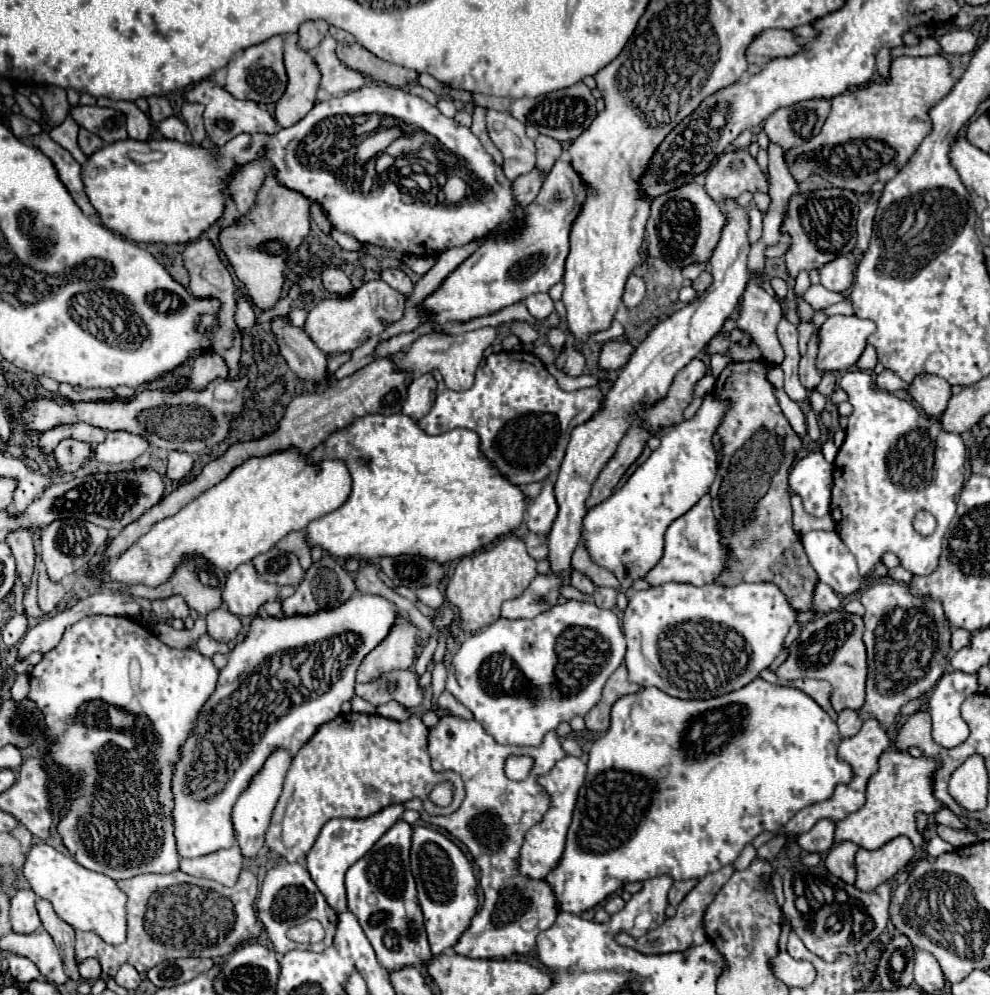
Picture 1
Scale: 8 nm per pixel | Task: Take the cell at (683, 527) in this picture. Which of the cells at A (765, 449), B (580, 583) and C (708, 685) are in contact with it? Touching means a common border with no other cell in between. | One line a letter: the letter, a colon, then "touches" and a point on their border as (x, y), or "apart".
A: touches (718, 536)
B: apart
C: touches (682, 582)

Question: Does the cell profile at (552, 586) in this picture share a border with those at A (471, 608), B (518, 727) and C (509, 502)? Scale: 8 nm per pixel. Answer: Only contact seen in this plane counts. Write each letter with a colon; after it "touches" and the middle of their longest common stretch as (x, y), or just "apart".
A: touches (517, 596)
B: touches (529, 618)
C: apart

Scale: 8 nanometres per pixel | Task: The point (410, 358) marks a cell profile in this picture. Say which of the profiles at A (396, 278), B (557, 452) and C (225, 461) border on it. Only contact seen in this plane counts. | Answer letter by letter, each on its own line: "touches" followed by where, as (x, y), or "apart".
A: apart
B: touches (451, 388)
C: touches (401, 371)

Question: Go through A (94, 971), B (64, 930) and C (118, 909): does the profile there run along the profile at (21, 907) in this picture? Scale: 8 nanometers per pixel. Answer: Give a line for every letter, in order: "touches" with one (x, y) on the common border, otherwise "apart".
A: apart
B: touches (38, 913)
C: touches (33, 891)

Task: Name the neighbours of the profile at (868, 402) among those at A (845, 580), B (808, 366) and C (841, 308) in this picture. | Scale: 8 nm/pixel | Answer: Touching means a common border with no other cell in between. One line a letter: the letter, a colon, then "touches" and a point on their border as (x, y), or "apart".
A: touches (850, 552)
B: apart
C: apart

